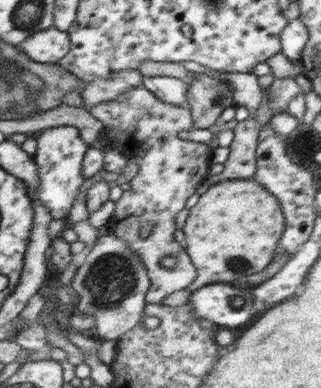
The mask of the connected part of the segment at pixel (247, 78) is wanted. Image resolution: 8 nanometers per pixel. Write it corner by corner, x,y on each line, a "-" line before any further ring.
227,72
223,79
227,79
225,85
235,91
237,105
245,106
250,112
249,117
255,119
257,111
263,103
263,88
259,87
259,76
252,73

